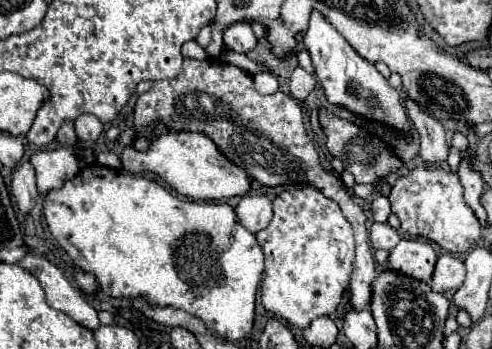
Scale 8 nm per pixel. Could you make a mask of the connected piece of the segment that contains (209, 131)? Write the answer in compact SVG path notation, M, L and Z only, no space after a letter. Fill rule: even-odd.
M207 58L207 60L183 60L183 72L173 80L153 82L151 90L139 94L135 104L135 138L133 146L137 150L145 150L149 146L149 126L153 122L161 122L173 132L191 130L201 132L213 140L219 152L235 166L243 168L253 180L265 186L281 186L281 184L313 184L327 198L335 200L355 232L357 258L355 270L351 278L351 308L365 310L371 302L371 286L377 278L373 250L367 238L365 212L353 202L349 192L343 188L341 180L323 170L319 164L317 150L309 140L303 124L301 106L293 96L283 92L275 92L271 96L263 96L253 86L253 76L233 64L223 60Z

